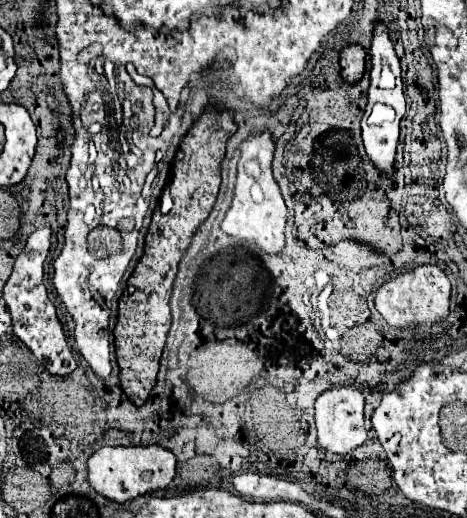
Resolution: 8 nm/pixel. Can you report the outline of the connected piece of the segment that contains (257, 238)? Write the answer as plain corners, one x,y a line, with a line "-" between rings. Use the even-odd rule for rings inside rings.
258,133
248,137
242,145
242,157
238,161
238,179
236,179
236,191
232,207
228,209
222,231
228,237
248,241
262,249
264,253
276,255
284,249
284,225
286,225
286,205
280,195
280,187
272,177
270,163
274,155
274,141
270,139
270,133

